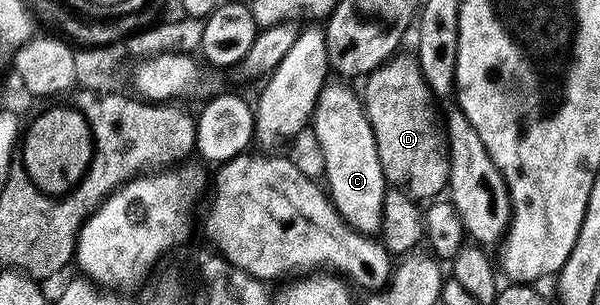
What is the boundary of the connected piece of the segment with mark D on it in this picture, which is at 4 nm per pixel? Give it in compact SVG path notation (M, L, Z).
M396 54L366 76L365 91L362 90L365 113L373 127L376 137L376 149L379 151L380 166L386 182L393 187L404 189L416 200L436 198L447 188L450 179L450 157L448 136L444 130L441 115L435 107L436 98L430 91L418 65L416 56L412 54Z

